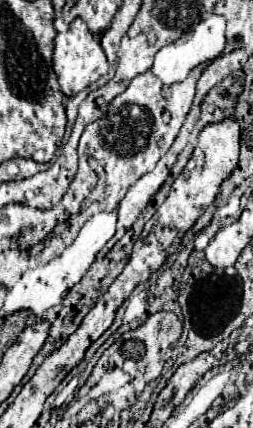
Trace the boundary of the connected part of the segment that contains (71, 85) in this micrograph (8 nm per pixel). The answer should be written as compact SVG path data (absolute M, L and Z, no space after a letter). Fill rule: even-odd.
M76 18L70 24L68 32L56 36L56 40L54 40L54 72L58 76L62 92L66 96L74 96L76 92L84 90L88 84L96 82L100 76L104 76L108 72L106 54L82 18Z

